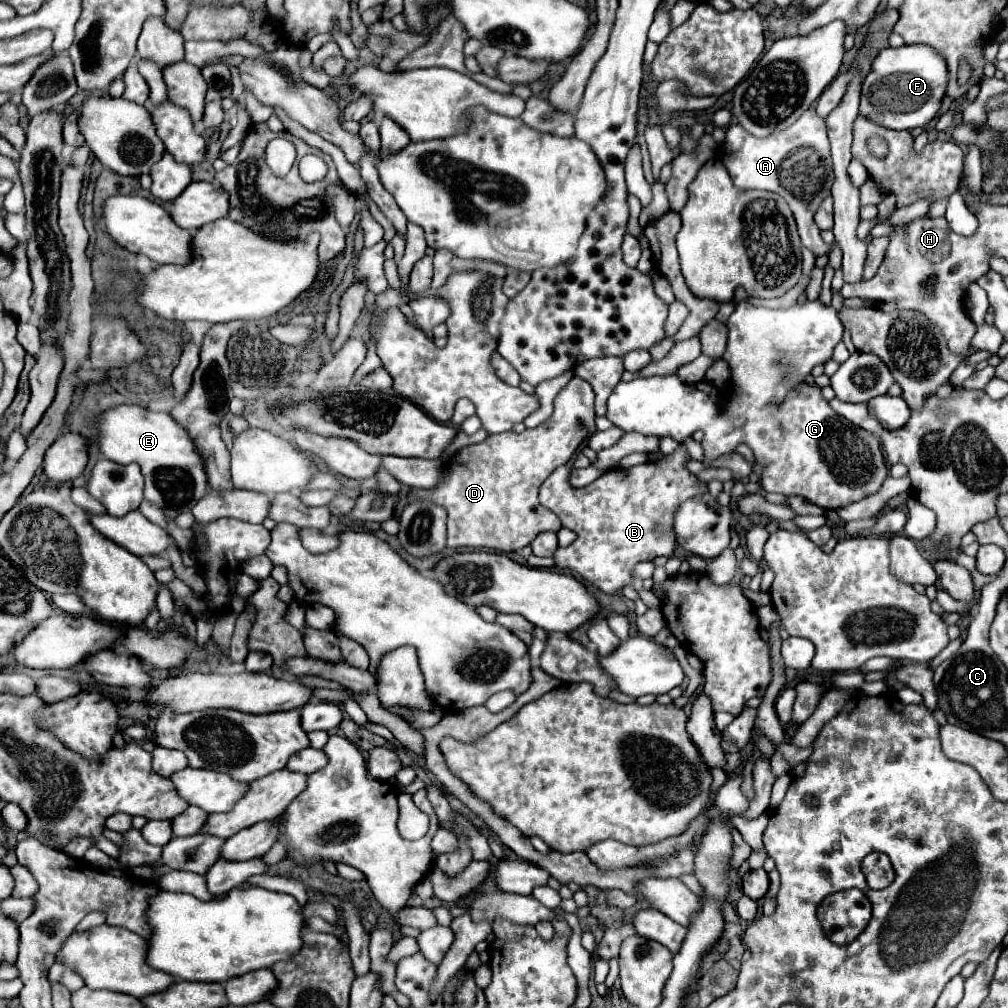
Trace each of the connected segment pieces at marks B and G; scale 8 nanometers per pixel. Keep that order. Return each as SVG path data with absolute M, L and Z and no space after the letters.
M681 443L671 455L665 455L659 463L643 463L643 465L633 465L627 469L613 469L603 473L599 479L595 479L591 485L583 487L583 489L573 489L569 485L569 469L567 467L559 467L551 473L551 477L547 481L543 481L541 489L539 489L539 501L543 507L547 507L549 511L553 511L563 527L571 529L577 533L577 539L569 545L569 547L559 547L557 553L553 555L557 561L559 569L565 571L575 571L581 579L589 581L593 587L597 587L599 591L607 593L607 595L615 595L619 591L623 591L625 587L633 587L640 594L640 599L648 608L658 608L661 604L660 600L649 590L643 589L643 580L633 575L633 569L637 563L641 561L653 561L655 557L671 557L675 551L675 529L673 529L673 515L677 511L677 507L691 499L691 497L699 497L707 491L707 483L699 481L693 473L689 473L687 463L691 461L687 447Z
M805 383L793 389L785 405L781 405L779 417L789 441L789 453L785 461L763 469L761 487L767 493L799 495L823 509L839 509L875 495L881 489L887 467L879 439L833 413L817 385Z

